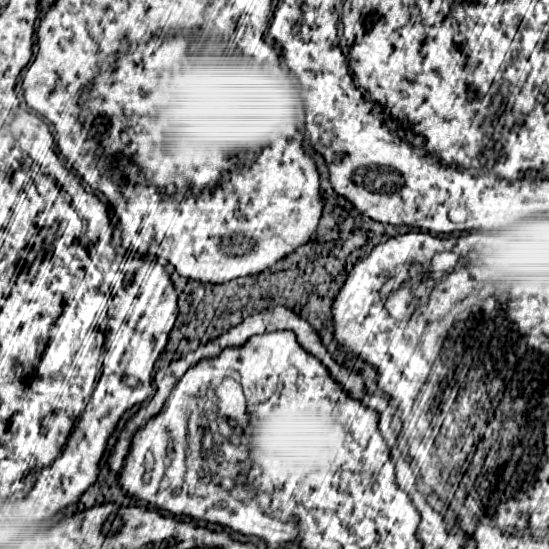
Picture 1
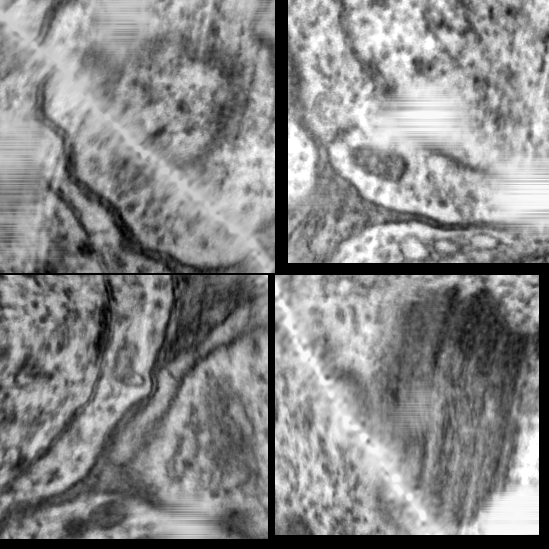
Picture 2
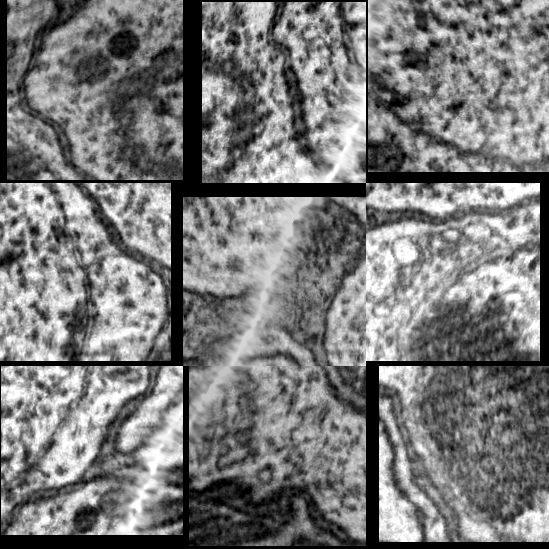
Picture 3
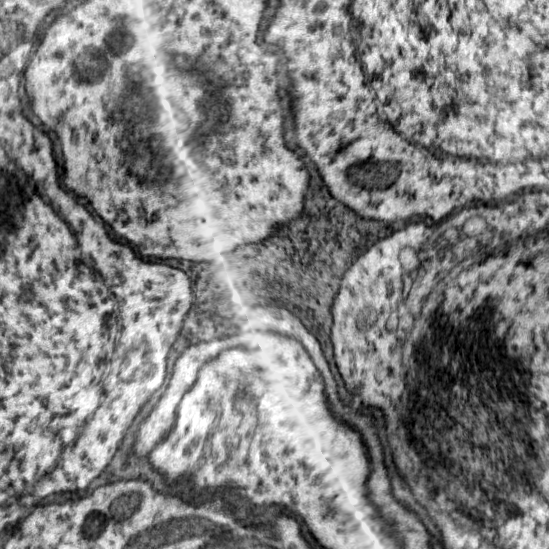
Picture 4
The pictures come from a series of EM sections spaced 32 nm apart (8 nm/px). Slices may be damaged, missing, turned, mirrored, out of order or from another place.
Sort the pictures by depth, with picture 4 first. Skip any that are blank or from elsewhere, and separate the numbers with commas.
4, 3, 2, 1

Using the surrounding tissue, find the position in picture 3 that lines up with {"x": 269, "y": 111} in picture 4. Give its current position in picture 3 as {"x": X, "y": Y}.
{"x": 279, "y": 114}

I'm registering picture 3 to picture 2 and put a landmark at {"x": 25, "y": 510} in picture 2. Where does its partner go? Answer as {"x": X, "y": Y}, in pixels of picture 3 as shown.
{"x": 39, "y": 502}

